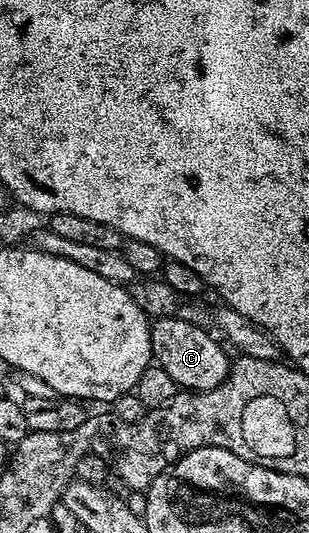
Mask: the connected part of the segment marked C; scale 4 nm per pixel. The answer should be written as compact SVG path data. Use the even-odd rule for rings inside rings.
M156 318L151 322L151 357L161 368L165 368L165 372L169 372L169 376L173 376L176 387L184 391L194 392L217 388L217 384L221 384L227 373L231 371L232 359L227 358L226 352L223 351L224 343L214 333L211 333L212 335L207 333L211 332L202 326L194 326L176 318Z

